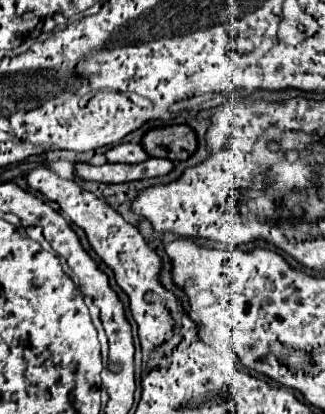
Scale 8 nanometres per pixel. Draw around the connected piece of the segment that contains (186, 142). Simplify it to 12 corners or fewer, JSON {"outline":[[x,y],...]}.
{"outline":[[189,125],[149,129],[141,145],[149,157],[183,161],[197,139]]}

